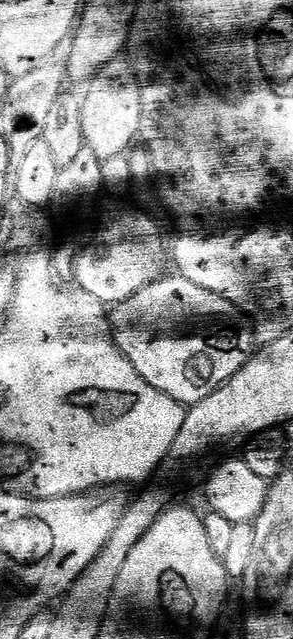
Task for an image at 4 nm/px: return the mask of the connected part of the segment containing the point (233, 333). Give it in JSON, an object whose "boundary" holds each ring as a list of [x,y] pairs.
{"boundary":[[[165,276],[125,302],[117,303],[110,318],[117,327],[128,326],[128,346],[123,347],[123,352],[126,360],[134,364],[134,372],[150,388],[158,388],[158,392],[181,402],[185,408],[206,400],[210,392],[241,370],[254,353],[254,331],[249,319],[222,296],[206,292],[206,288],[198,288],[198,284],[190,284],[190,280],[179,276]]]}

